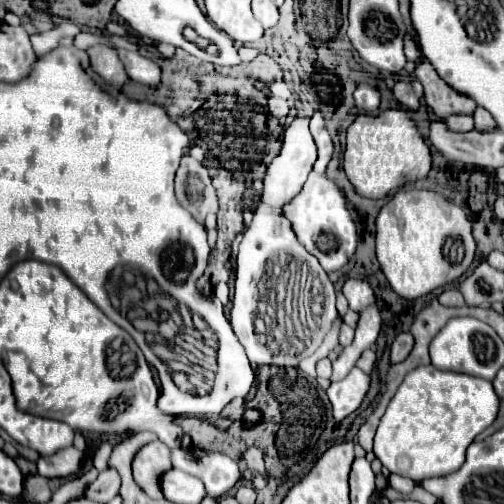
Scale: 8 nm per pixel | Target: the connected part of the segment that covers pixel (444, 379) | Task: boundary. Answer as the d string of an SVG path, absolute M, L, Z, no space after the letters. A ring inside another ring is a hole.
M433 365L417 367L407 373L391 399L379 423L373 453L389 473L417 481L445 477L463 465L467 447L495 421L497 411L499 397L491 381L455 371L439 371Z

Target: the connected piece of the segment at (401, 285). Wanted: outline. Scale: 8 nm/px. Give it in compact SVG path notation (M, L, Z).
M399 191L377 217L377 259L389 285L405 299L417 299L427 295L449 281L451 263L443 257L443 245L447 237L461 237L467 251L465 259L471 265L475 259L475 239L471 235L471 223L461 207L445 199L435 191Z

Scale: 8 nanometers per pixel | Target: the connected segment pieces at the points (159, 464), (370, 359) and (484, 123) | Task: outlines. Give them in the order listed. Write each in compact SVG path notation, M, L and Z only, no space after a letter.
M153 441L145 445L133 461L133 477L141 485L149 497L163 497L161 485L157 485L161 473L167 473L171 469L171 459L169 459L169 447L161 441Z
M367 349L367 351L365 351L361 357L359 357L357 367L359 367L359 369L363 369L365 373L371 373L371 371L375 369L375 361L377 361L375 351L373 351L373 349Z
M477 107L475 109L475 127L479 129L491 129L491 127L495 127L495 121L493 121L493 117L491 117L491 113L489 111L485 111L483 107Z

